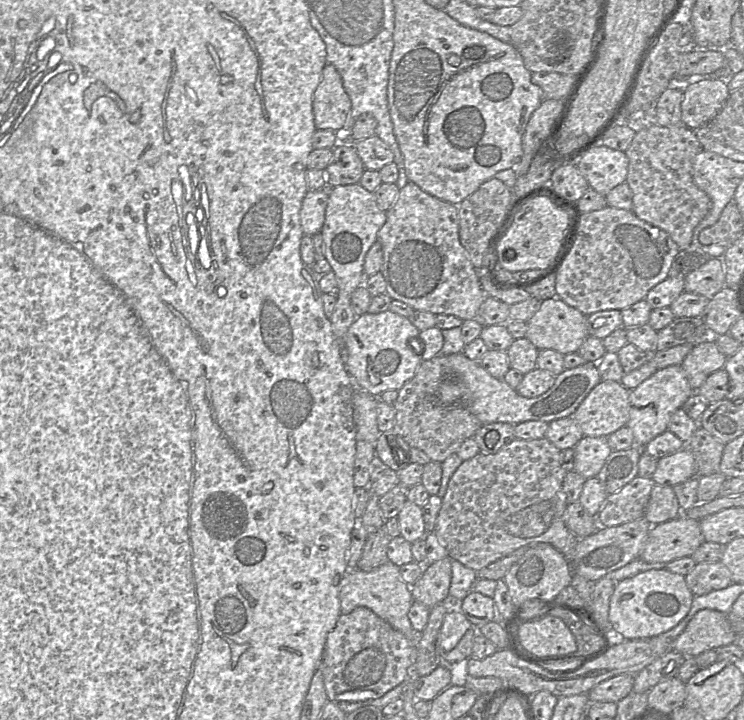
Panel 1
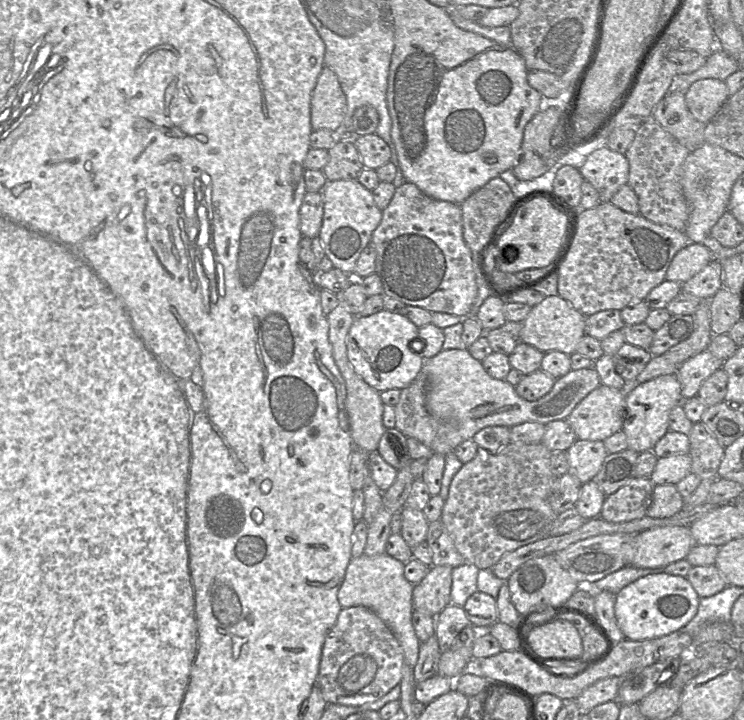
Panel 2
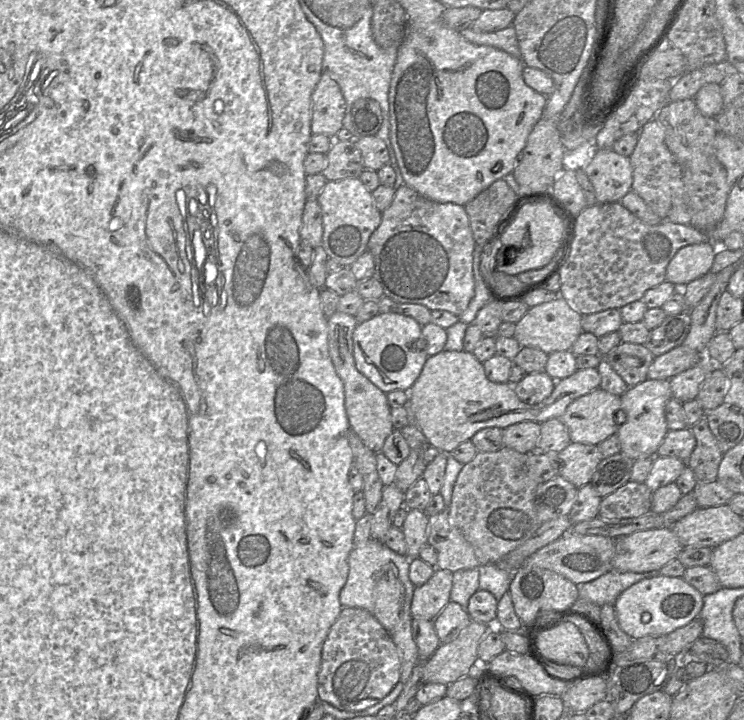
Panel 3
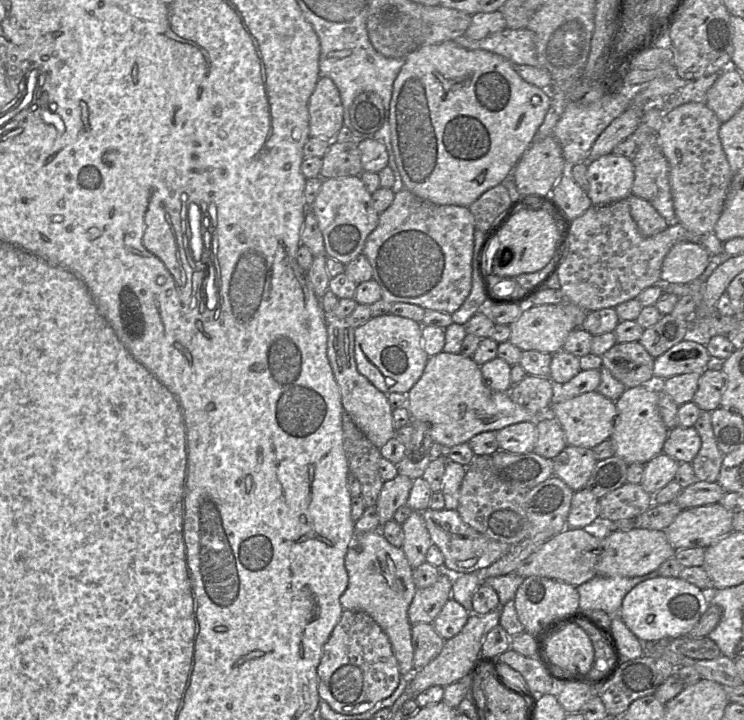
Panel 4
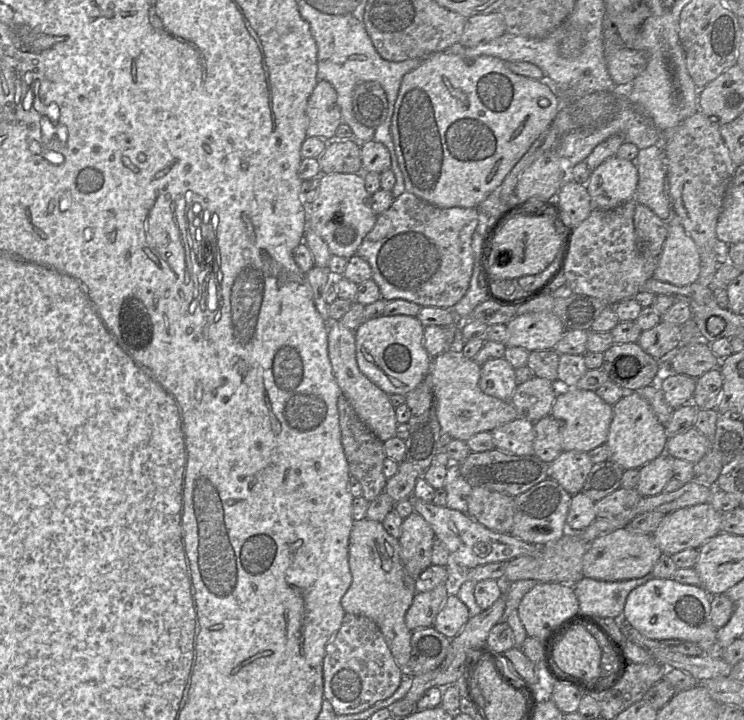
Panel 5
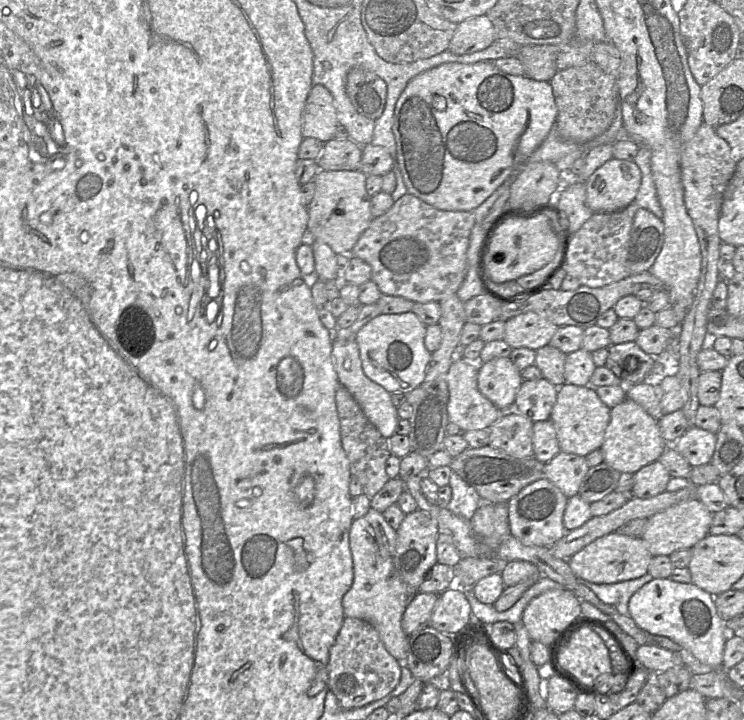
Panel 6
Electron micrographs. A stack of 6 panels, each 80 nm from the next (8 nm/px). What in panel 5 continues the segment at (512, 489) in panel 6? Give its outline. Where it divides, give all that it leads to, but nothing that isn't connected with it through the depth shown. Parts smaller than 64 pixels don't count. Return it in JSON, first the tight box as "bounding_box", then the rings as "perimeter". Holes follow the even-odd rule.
{"bounding_box":[455,448,549,497],"perimeter":[[[496,448],[483,452],[470,452],[462,462],[455,464],[459,465],[462,476],[472,487],[482,487],[512,497],[516,497],[526,492],[531,487],[548,478],[549,463],[542,461],[535,454],[515,455]]]}

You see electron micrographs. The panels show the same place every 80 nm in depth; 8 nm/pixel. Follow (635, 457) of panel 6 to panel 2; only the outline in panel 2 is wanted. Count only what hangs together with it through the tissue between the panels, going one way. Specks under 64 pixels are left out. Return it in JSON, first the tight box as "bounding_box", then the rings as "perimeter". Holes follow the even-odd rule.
{"bounding_box":[622,374,683,453],"perimeter":[[[677,374],[660,375],[641,384],[629,385],[626,393],[625,419],[622,430],[626,434],[628,448],[641,453],[652,451],[656,443],[670,430],[670,413],[683,402]]]}

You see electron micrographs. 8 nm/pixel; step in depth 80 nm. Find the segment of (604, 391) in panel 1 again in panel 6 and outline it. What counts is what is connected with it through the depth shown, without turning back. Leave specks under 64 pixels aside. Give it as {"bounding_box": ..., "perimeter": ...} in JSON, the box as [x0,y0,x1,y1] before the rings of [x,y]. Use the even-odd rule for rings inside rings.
{"bounding_box":[550,383,611,457],"perimeter":[[[568,383],[559,386],[550,420],[554,424],[560,450],[585,457],[590,452],[600,449],[610,422],[610,412],[611,408],[600,400],[594,387]]]}

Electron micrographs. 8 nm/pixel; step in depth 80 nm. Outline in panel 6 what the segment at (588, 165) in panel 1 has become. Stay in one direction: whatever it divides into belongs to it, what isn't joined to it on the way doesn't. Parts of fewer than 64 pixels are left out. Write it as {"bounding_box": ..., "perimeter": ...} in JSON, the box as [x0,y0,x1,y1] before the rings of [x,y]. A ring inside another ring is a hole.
{"bounding_box":[585,158,641,212],"perimeter":[[[611,158],[585,182],[587,205],[593,212],[614,212],[631,204],[641,185],[641,171],[634,161]]]}

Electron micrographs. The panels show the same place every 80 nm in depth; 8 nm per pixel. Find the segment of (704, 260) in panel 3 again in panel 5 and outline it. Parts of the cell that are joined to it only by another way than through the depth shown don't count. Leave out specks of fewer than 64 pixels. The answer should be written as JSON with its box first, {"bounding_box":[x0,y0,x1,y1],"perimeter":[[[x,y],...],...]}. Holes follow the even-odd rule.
{"bounding_box":[653,207,700,286],"perimeter":[[[671,207],[671,218],[667,222],[667,237],[658,259],[653,278],[676,286],[685,286],[698,280],[700,274],[700,253],[695,242],[687,235]]]}

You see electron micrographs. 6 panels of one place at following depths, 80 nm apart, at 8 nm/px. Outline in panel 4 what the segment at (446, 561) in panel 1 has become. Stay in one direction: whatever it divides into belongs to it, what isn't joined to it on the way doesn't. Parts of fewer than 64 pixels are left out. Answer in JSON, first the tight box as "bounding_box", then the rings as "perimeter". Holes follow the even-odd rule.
{"bounding_box":[408,570,453,626],"perimeter":[[[442,570],[433,585],[426,588],[416,588],[408,609],[408,618],[412,626],[417,623],[433,623],[446,602],[451,598],[453,580],[452,574]]]}

